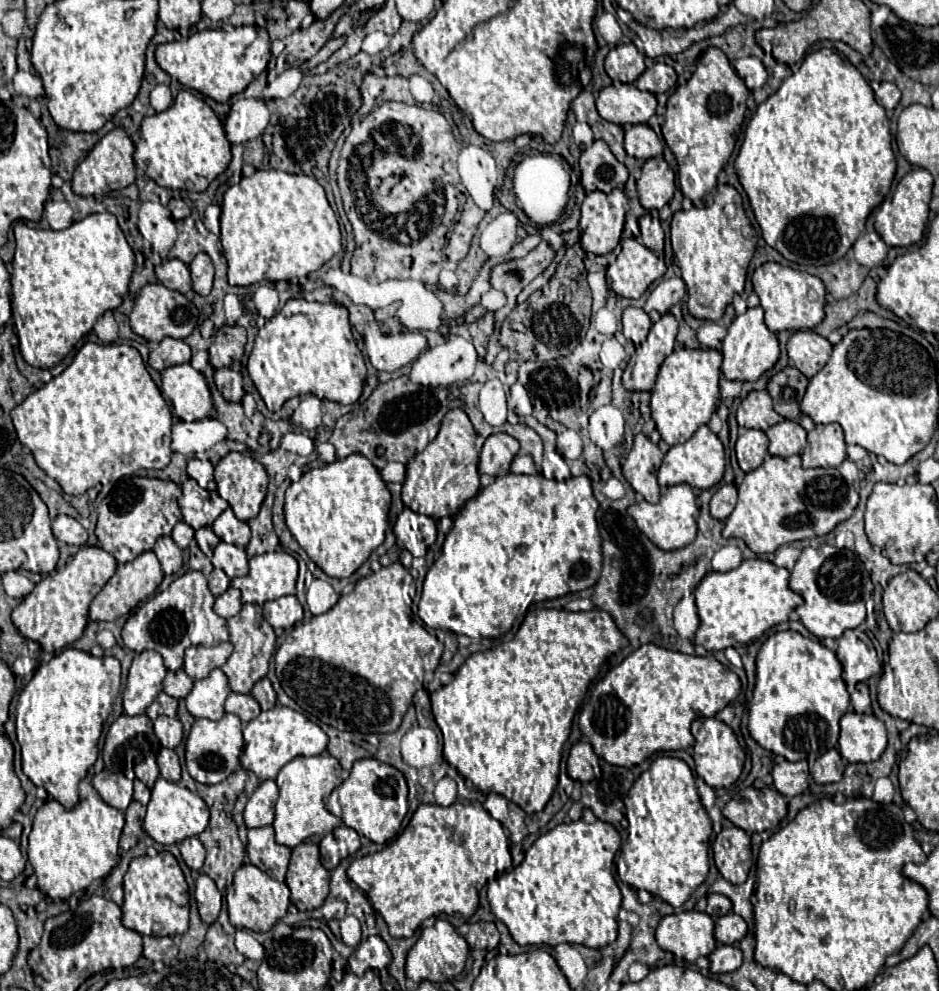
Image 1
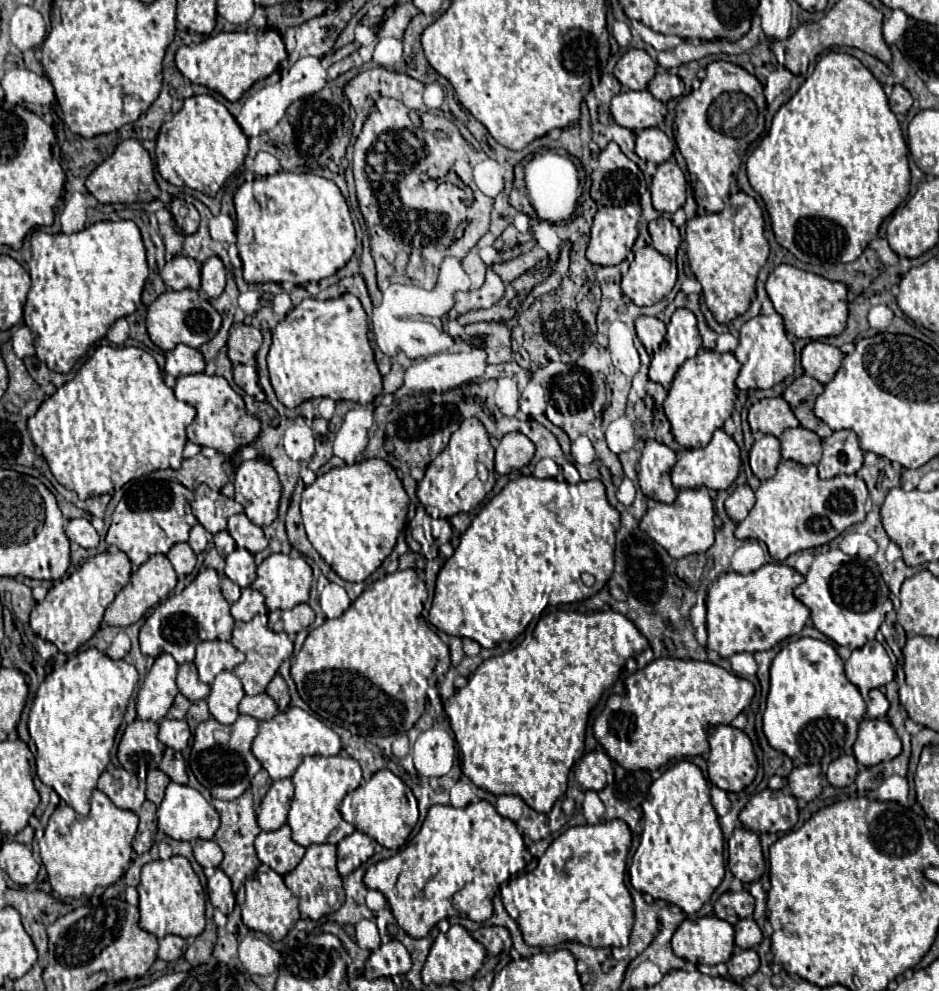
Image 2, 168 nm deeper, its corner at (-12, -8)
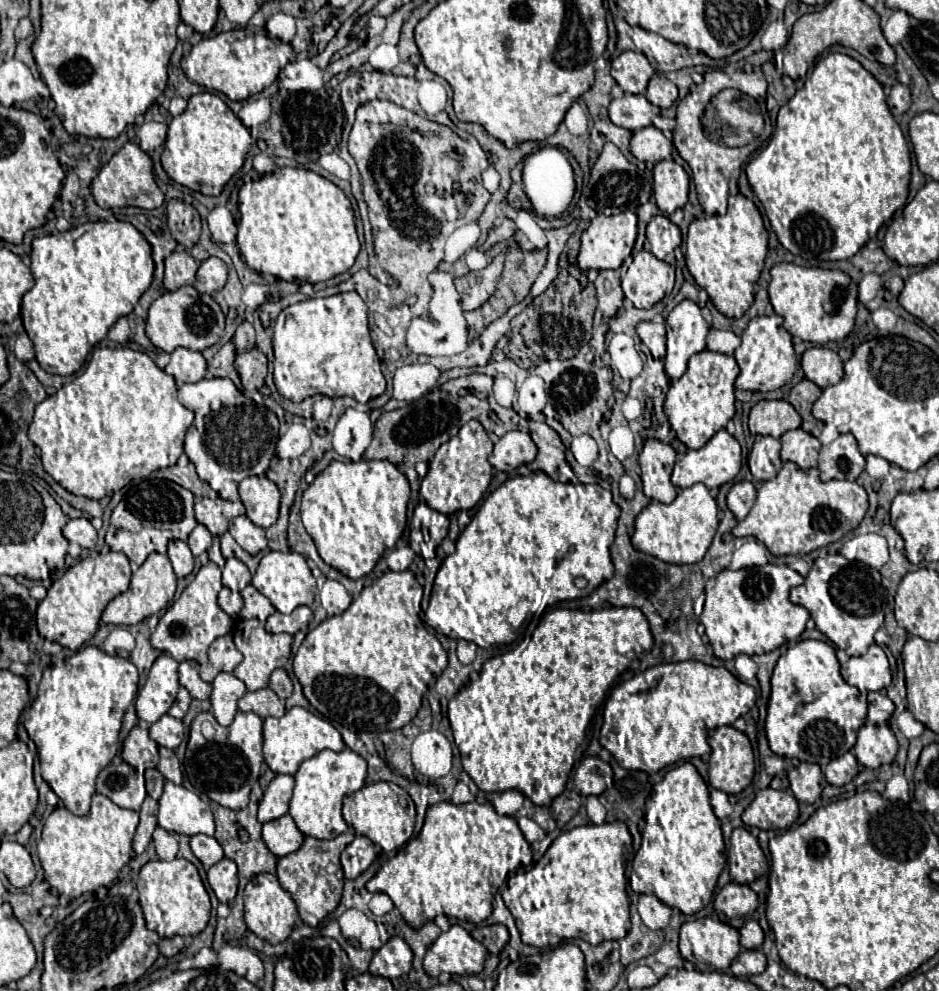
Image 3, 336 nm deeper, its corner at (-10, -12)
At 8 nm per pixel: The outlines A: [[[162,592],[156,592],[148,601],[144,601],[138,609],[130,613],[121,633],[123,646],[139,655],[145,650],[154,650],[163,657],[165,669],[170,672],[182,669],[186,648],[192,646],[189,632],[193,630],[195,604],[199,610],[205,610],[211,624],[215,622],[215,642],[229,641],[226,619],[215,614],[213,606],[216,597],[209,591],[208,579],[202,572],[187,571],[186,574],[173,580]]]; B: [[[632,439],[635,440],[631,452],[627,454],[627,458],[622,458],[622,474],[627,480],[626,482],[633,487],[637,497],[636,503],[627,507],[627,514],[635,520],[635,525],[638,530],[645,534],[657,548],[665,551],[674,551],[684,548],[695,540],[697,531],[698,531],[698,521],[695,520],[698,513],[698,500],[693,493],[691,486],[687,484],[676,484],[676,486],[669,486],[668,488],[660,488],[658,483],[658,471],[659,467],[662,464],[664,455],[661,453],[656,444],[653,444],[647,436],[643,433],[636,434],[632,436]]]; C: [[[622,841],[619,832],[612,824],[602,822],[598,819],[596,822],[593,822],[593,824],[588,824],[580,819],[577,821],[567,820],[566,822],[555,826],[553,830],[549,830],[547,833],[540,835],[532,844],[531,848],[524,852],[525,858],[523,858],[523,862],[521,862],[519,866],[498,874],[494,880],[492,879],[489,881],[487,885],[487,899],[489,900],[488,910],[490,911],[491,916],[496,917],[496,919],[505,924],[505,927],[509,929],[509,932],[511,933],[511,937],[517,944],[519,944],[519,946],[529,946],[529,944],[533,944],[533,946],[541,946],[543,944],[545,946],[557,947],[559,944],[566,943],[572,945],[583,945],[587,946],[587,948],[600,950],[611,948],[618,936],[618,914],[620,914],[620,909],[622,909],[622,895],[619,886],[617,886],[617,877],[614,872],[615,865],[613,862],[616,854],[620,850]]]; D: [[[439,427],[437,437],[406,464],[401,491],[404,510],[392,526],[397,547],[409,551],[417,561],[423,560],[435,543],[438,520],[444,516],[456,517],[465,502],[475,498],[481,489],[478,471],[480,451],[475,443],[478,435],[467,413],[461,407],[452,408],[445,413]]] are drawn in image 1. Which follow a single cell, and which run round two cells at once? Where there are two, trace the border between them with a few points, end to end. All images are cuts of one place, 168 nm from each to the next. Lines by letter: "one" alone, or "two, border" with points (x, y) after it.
A: one
B: two, border (662, 489), (654, 503), (644, 498), (639, 498)
C: one
D: two, border (404, 507), (406, 505), (413, 511), (423, 513), (437, 521)

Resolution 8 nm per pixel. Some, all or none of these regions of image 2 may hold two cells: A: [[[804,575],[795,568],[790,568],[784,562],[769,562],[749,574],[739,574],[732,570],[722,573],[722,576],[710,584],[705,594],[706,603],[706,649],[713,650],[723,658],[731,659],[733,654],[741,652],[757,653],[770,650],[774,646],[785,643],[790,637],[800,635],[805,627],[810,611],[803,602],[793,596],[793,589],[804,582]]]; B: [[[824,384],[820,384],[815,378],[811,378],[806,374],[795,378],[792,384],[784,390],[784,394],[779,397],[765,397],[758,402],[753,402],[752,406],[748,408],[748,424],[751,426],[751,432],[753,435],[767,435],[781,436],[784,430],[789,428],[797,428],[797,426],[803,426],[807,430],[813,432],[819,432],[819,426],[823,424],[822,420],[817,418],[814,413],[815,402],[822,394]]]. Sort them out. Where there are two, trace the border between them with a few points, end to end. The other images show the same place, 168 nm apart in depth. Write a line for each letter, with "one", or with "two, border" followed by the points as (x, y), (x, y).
A: one
B: two, border (781, 397), (789, 404), (790, 410), (800, 424)

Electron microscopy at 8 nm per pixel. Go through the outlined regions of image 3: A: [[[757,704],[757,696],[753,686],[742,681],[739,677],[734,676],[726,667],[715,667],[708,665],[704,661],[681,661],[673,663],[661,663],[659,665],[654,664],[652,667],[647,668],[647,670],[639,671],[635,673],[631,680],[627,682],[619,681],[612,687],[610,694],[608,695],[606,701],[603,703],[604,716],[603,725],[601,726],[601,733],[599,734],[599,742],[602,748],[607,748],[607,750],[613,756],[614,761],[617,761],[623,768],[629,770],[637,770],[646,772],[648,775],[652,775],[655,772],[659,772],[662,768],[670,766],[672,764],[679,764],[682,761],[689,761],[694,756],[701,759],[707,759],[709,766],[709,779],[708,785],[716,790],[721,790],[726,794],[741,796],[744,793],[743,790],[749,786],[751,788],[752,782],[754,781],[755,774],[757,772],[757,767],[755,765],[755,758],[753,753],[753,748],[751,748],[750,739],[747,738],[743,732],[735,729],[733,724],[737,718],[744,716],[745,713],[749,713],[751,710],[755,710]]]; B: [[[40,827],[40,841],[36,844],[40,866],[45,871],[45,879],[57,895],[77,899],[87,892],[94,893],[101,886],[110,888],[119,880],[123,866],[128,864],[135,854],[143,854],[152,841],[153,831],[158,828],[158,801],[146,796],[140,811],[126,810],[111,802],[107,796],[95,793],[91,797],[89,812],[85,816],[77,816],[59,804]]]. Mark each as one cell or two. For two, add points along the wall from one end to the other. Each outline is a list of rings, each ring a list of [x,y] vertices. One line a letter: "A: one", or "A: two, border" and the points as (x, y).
A: two, border (732, 725), (718, 725), (707, 734), (707, 744), (710, 748), (707, 758)
B: two, border (138, 812), (139, 820), (131, 841), (131, 847), (135, 853)

